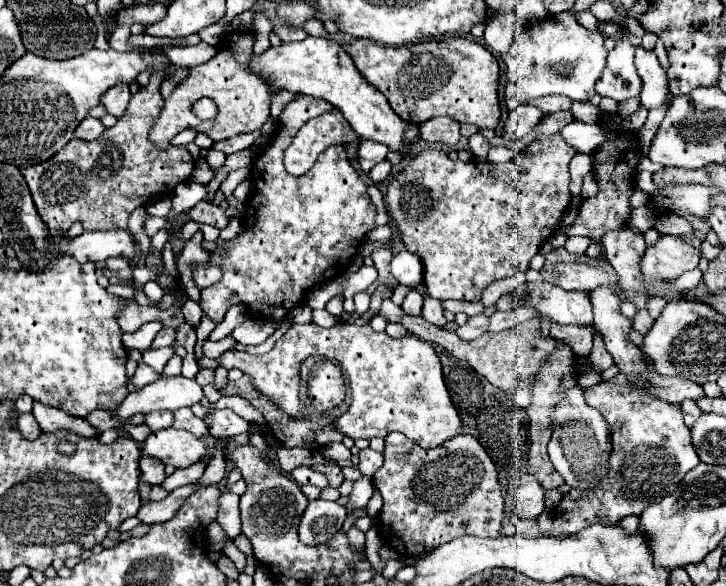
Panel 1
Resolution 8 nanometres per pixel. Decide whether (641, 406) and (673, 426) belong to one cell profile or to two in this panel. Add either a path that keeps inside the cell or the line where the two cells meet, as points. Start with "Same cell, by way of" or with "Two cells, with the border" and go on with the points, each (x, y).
Same cell, by way of (658, 418)

